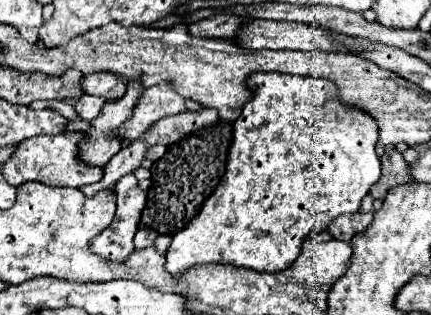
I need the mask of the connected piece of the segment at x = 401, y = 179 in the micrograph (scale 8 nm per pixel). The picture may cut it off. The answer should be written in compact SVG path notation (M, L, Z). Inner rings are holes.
M393 148L389 152L389 158L387 158L387 152L381 156L381 178L371 186L369 194L373 198L383 200L389 188L409 184L409 182L413 182L409 176L409 164L403 160L401 152Z

